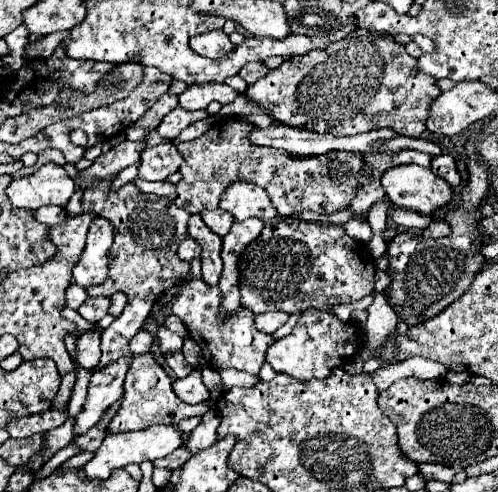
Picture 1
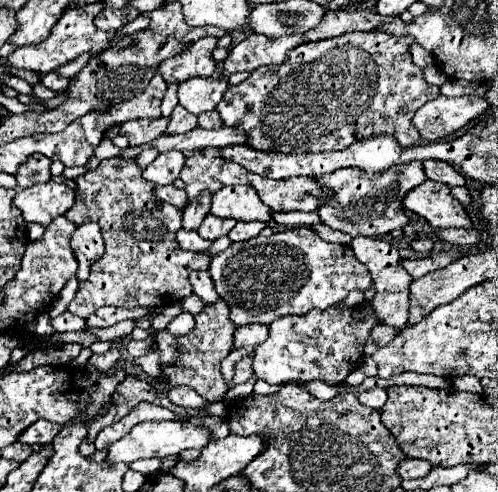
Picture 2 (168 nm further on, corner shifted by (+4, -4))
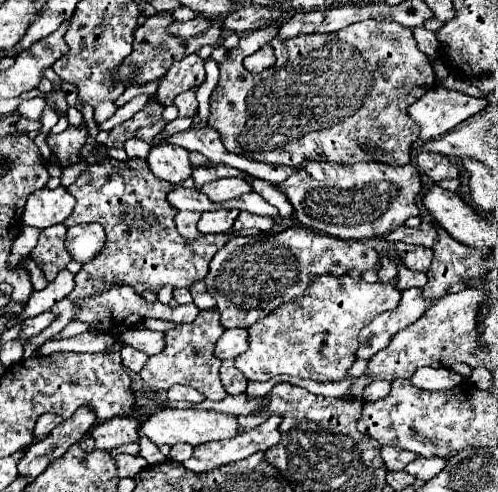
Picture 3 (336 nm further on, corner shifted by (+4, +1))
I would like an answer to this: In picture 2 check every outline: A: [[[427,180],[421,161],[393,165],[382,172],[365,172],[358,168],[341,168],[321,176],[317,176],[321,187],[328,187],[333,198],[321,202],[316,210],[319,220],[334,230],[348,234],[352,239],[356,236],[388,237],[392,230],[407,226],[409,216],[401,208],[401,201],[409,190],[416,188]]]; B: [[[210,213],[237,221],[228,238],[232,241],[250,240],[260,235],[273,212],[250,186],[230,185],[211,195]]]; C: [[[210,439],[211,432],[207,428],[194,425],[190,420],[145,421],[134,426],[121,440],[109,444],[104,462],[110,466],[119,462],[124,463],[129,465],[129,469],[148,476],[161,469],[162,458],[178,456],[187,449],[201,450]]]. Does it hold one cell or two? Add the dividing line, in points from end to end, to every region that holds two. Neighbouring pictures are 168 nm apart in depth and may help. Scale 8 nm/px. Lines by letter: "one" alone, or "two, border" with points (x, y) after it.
A: one
B: two, border (237, 221), (259, 220), (265, 223)
C: two, border (161, 459), (136, 459), (129, 465)

